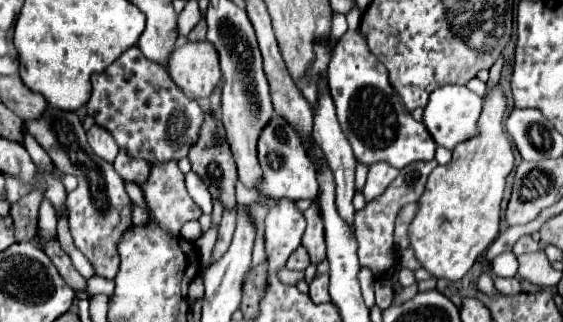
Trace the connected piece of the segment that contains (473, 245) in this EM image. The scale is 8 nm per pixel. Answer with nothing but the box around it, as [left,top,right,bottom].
[408,86,514,282]

